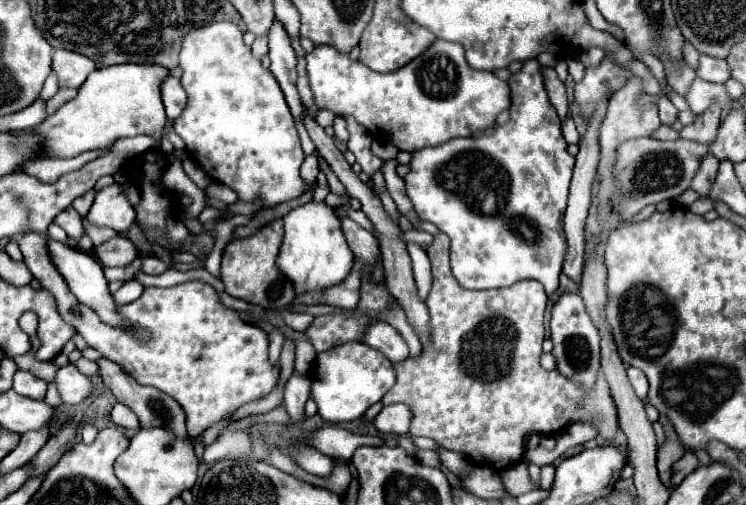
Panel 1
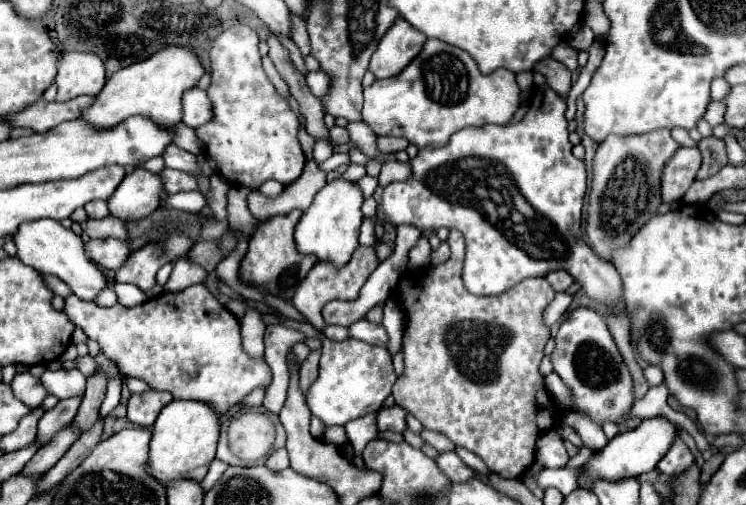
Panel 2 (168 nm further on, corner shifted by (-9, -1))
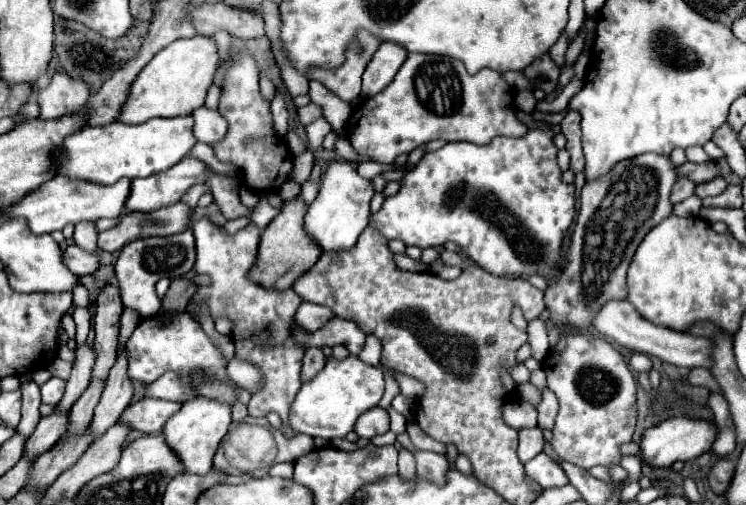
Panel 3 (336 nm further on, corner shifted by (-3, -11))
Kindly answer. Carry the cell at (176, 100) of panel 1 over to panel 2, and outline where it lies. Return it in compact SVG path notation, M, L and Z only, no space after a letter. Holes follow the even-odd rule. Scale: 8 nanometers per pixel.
M194 87L190 91L184 93L182 97L182 103L184 103L184 117L182 117L182 123L196 129L200 125L206 125L214 113L212 113L212 103L208 101L208 95L206 91Z

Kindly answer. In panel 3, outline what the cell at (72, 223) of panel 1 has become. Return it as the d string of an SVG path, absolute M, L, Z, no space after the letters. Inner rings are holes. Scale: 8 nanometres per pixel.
M174 203L152 213L122 215L120 225L116 225L114 229L102 231L98 235L98 249L114 253L134 239L144 239L154 235L166 237L166 235L182 233L188 229L190 215L192 215L192 209L186 207L184 203Z

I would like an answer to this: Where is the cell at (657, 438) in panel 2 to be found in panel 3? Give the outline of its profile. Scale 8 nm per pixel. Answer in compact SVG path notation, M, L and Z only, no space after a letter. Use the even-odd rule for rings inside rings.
M670 417L650 429L644 431L640 439L640 451L638 459L644 465L650 465L654 469L664 469L670 467L676 461L690 461L700 457L704 451L712 447L716 439L716 425L702 421L702 419L688 419L688 417Z

